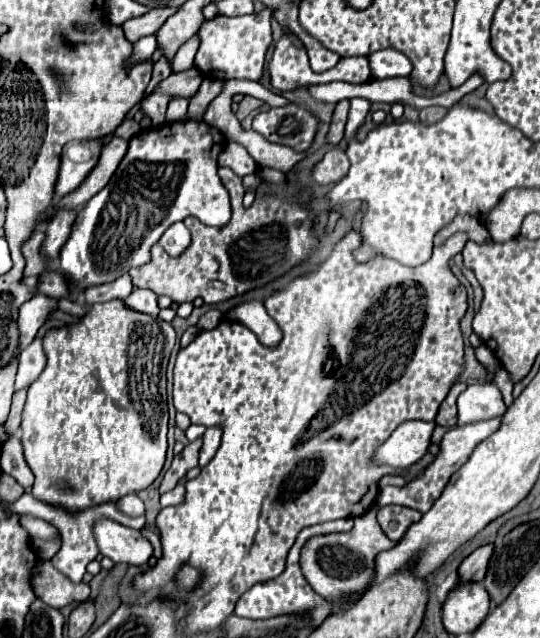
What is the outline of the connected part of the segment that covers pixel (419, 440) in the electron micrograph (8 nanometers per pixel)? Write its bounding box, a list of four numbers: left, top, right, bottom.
[375,420,436,468]

